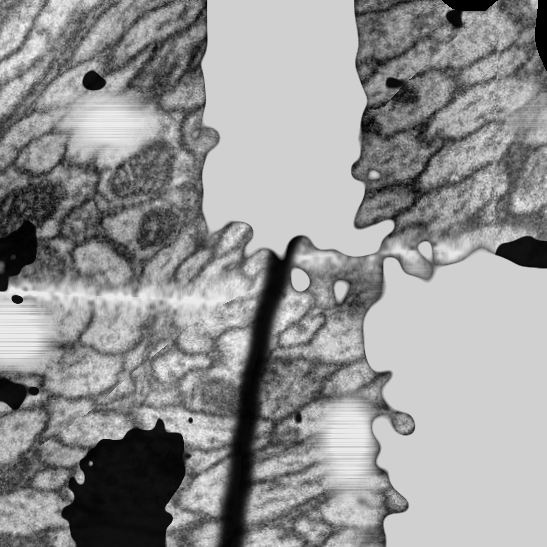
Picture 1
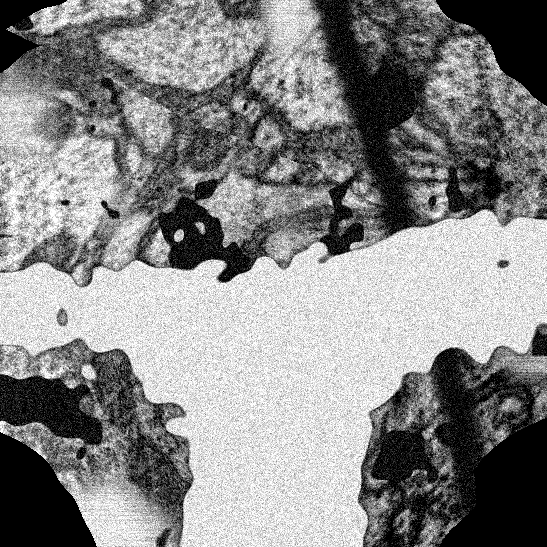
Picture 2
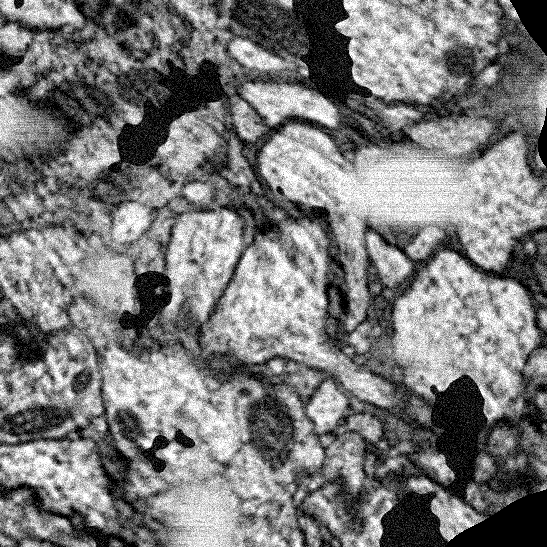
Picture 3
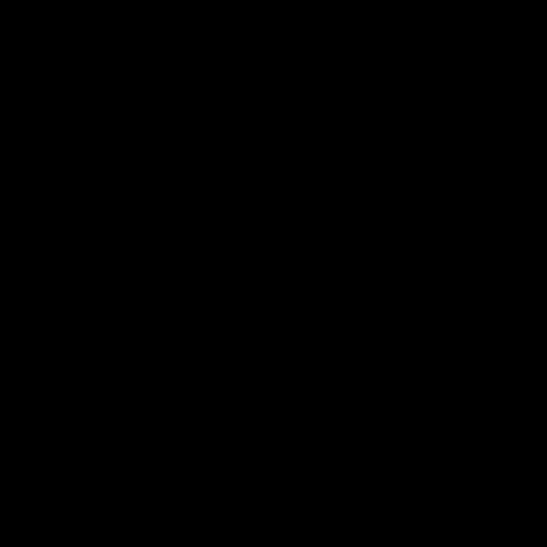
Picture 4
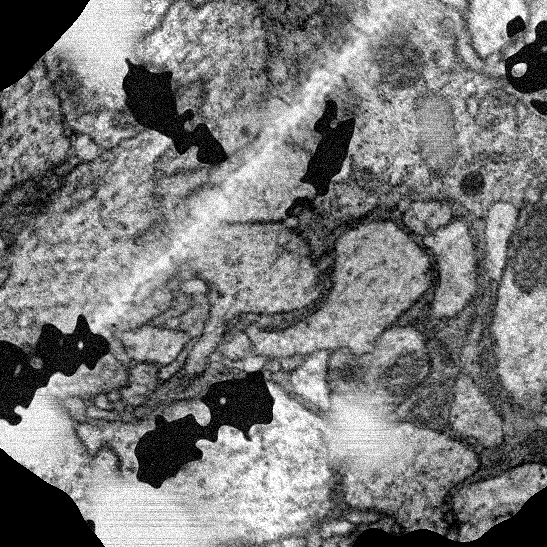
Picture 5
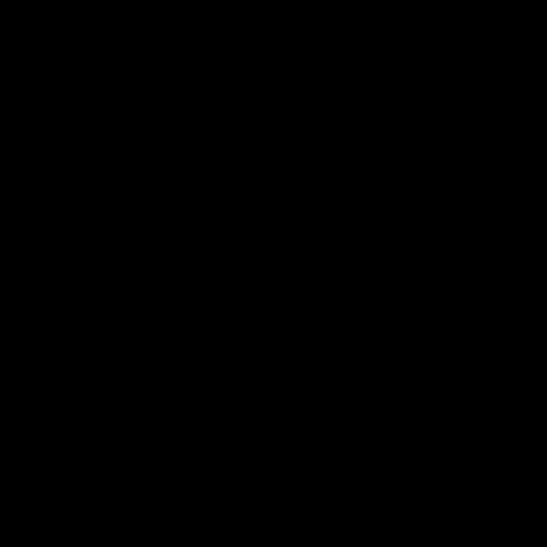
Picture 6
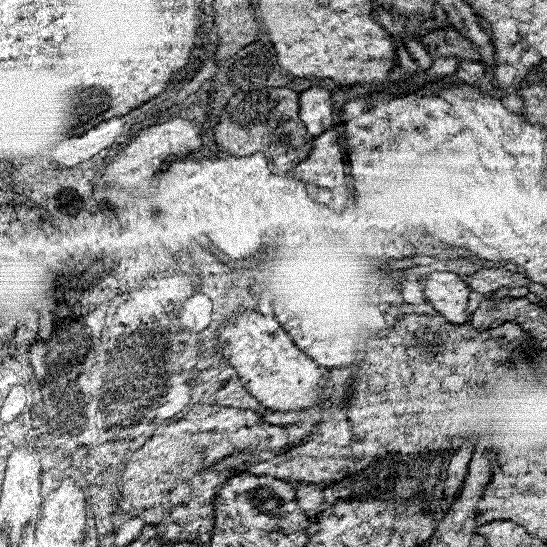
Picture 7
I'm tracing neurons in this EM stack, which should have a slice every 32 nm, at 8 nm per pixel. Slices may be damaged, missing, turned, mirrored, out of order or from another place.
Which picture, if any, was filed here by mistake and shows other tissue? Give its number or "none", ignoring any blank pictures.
1

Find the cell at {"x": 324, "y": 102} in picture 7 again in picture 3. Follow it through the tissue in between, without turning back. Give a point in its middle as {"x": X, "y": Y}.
{"x": 429, "y": 237}

